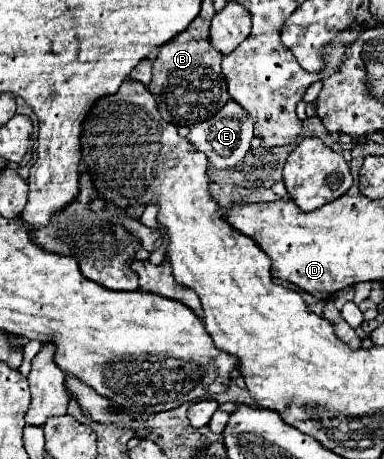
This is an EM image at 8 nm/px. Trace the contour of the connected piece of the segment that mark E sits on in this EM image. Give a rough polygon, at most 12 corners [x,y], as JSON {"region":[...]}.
{"region":[[233,99],[187,139],[217,169],[237,165],[255,123]]}

